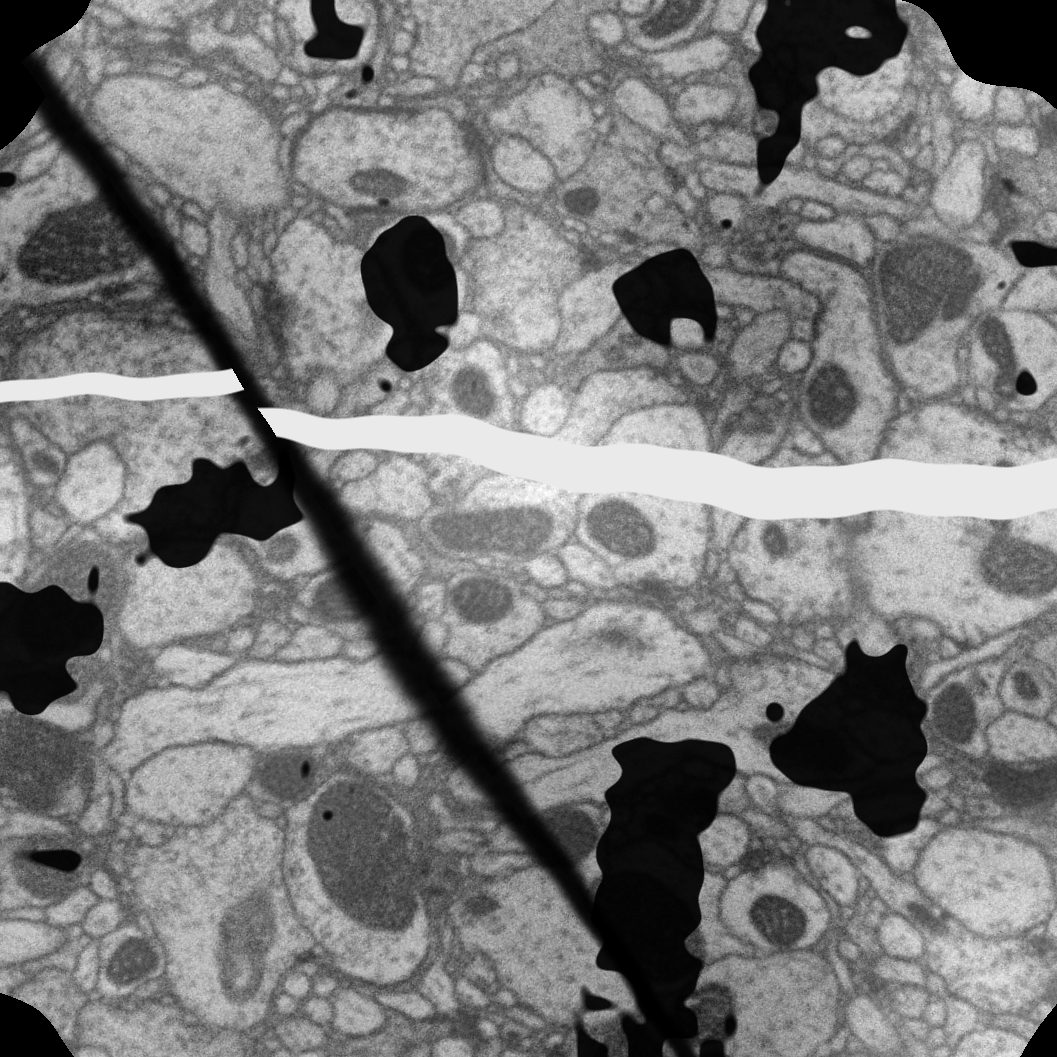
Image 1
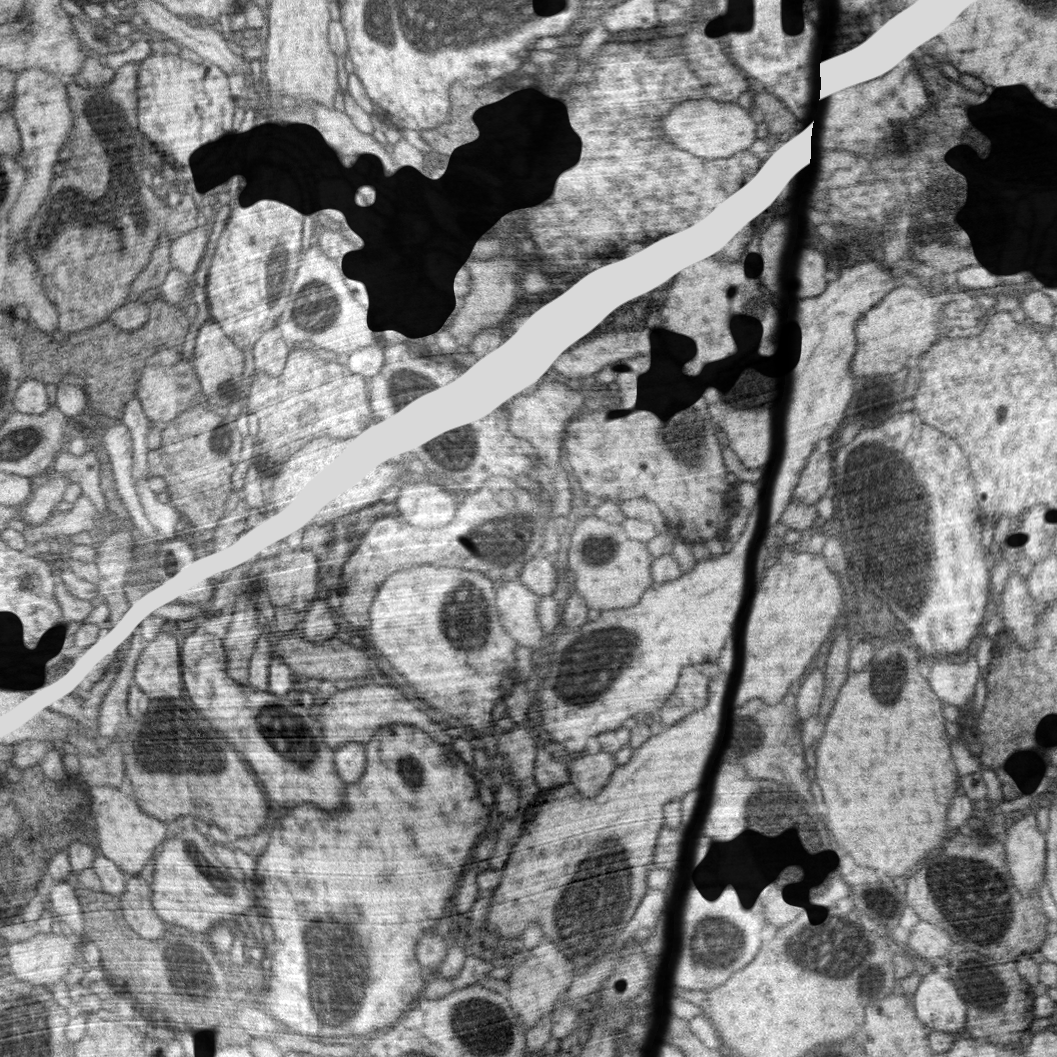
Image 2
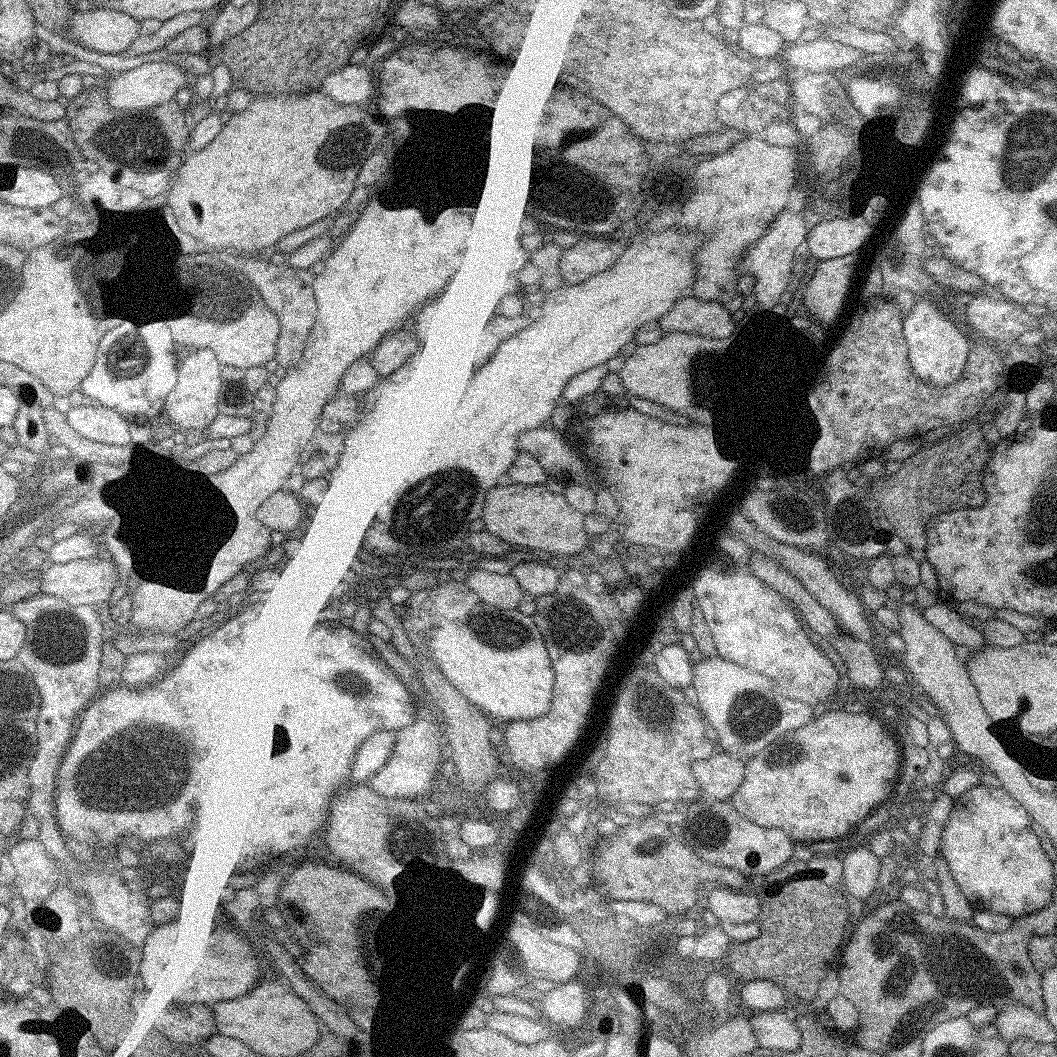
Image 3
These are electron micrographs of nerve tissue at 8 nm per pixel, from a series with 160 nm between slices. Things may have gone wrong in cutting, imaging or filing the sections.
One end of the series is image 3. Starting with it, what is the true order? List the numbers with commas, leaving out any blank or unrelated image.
3, 2, 1

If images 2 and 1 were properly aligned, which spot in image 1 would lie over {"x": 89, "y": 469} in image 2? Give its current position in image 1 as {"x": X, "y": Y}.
{"x": 673, "y": 82}

